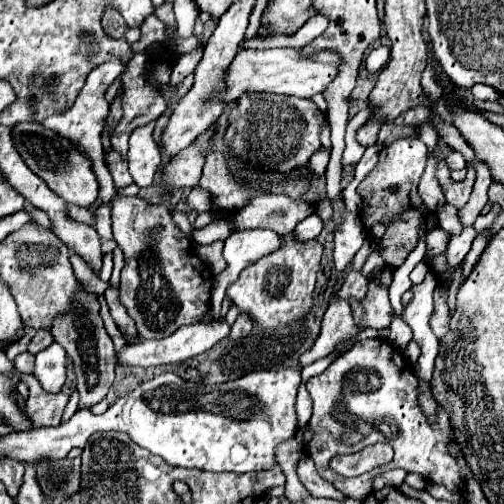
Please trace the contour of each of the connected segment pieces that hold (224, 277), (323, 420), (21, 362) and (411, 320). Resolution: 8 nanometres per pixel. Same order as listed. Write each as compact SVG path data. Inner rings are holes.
M265 229L235 231L231 237L225 239L223 257L227 261L227 267L219 275L215 275L211 289L211 309L213 309L214 319L222 318L220 309L225 299L225 291L239 277L239 273L247 265L255 263L257 259L277 251L281 243L283 243L283 235L277 235L275 231L265 231Z
M359 341L357 347L351 347L347 353L339 355L321 375L315 375L307 381L307 391L313 399L313 417L309 421L315 437L313 441L307 445L305 451L309 451L307 455L315 461L315 467L319 471L319 475L327 481L331 481L335 485L335 489L339 489L345 497L349 499L357 499L361 501L363 497L369 495L369 491L373 491L373 479L385 471L391 471L391 469L405 469L405 471L413 471L413 473L419 473L423 479L427 481L433 481L437 485L445 485L451 493L461 493L465 489L463 485L463 479L459 475L459 465L457 461L447 453L447 439L451 435L451 425L449 425L449 415L439 409L439 419L437 419L437 425L429 425L425 415L421 413L419 409L419 403L417 403L417 379L415 379L415 373L413 373L413 367L411 363L405 359L405 355L395 349L389 341ZM343 431L359 431L363 435L363 439L355 445L343 445ZM373 443L389 443L395 451L395 457L391 463L383 465L383 467L377 467L361 477L353 477L353 479L347 479L347 477L339 477L335 473L329 471L329 459L339 455L339 453L355 453L367 445L373 445Z
M29 351L21 353L15 357L15 367L21 371L21 373L31 373L33 371L33 355Z
M427 273L425 281L419 285L411 287L411 301L403 305L403 321L411 327L413 331L413 341L419 343L421 347L421 355L419 355L419 367L421 367L421 377L431 381L431 373L433 373L433 363L437 357L439 347L439 339L433 335L431 327L429 327L429 319L433 317L433 291L437 287L435 275Z

